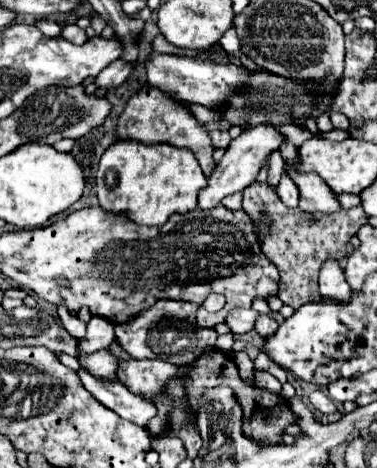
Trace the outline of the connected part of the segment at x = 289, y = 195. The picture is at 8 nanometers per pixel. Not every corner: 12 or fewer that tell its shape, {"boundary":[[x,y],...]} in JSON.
{"boundary":[[287,174],[275,190],[289,208],[297,206],[299,190]]}

